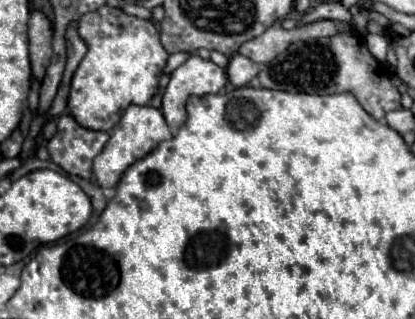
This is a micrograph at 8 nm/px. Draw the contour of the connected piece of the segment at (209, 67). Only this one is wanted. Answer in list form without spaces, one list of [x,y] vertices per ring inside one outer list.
[[[191,55],[183,65],[179,65],[169,79],[169,85],[163,93],[163,115],[167,125],[175,131],[185,119],[185,101],[191,95],[207,95],[223,91],[227,75],[213,61],[205,61],[199,55]]]

